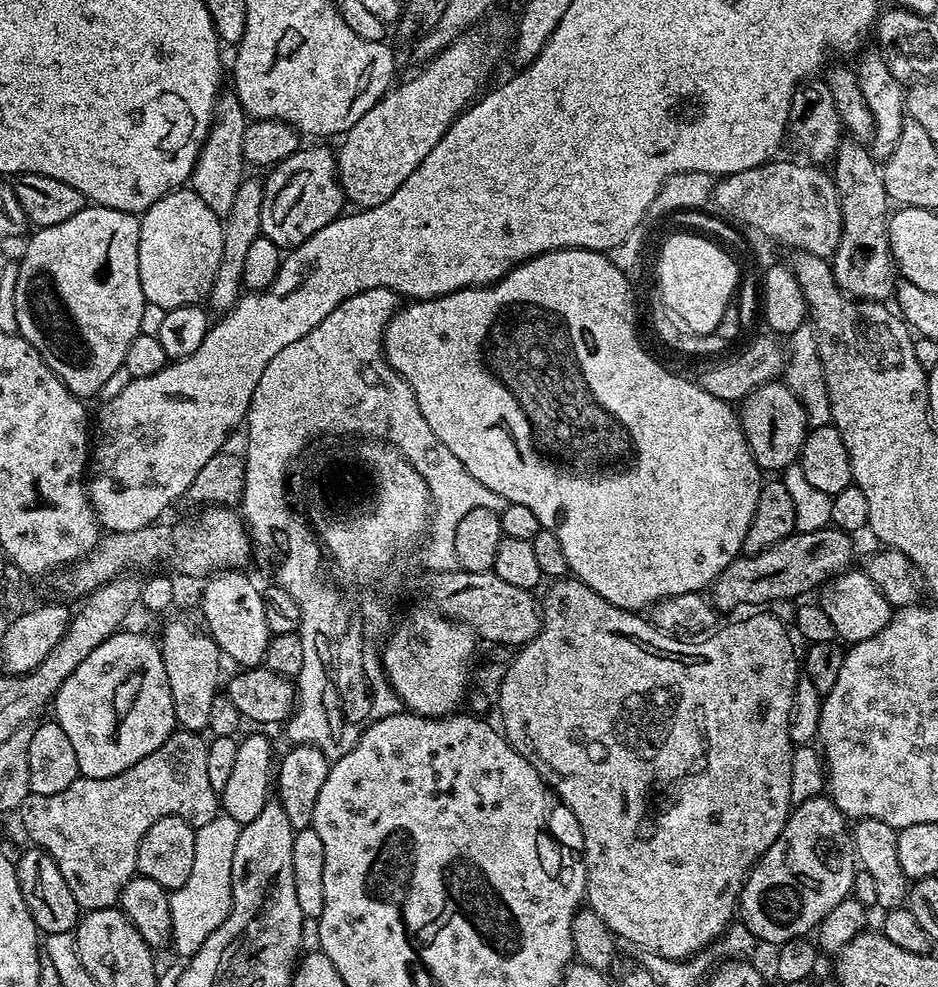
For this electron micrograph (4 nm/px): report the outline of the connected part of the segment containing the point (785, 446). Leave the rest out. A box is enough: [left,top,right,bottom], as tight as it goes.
[738,383,809,473]

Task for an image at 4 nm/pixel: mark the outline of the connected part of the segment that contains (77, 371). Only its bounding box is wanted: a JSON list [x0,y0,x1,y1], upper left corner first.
[14,206,146,398]

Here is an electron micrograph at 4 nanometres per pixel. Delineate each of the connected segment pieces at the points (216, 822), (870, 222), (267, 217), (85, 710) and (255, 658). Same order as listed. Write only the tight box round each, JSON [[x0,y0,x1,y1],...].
[[170,814,242,958],[830,137,896,302],[260,146,346,250],[54,631,178,778],[200,570,270,670]]

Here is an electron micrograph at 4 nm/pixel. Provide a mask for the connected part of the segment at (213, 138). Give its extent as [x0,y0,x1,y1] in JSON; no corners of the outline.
[190,90,246,217]

